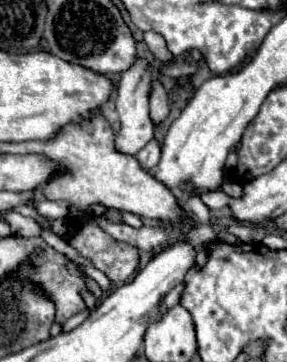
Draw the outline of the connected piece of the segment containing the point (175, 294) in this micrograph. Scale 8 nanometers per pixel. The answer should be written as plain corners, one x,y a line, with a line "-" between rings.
185,283
177,285
175,289
171,289
171,291
167,293
167,297
165,297
163,305
161,305
161,313
165,313
167,309
171,309
173,305
177,305
177,303
179,303
179,299
181,299
181,295
183,295
183,289
185,289

